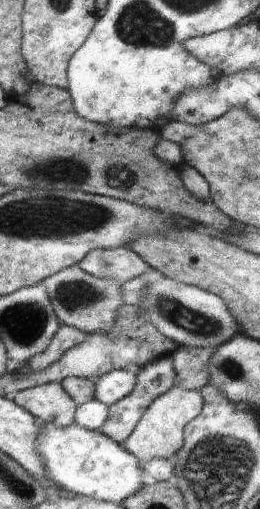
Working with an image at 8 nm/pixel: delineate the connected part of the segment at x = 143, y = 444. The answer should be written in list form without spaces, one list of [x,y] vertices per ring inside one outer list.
[[[174,385],[169,392],[161,393],[159,398],[155,398],[151,402],[129,438],[122,443],[123,446],[143,465],[154,458],[173,460],[173,457],[179,452],[179,448],[185,442],[183,428],[193,418],[199,416],[203,403],[203,397],[199,390],[183,390],[183,388]]]

